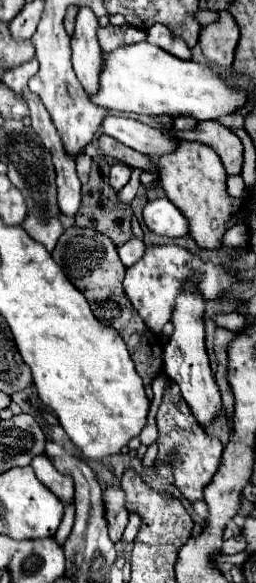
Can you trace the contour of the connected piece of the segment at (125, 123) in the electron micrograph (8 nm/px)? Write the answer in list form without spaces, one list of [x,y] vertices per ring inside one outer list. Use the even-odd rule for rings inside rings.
[[[105,115],[101,129],[105,135],[121,141],[123,145],[141,151],[145,155],[165,155],[173,151],[175,141],[171,141],[167,131],[153,129],[137,119],[131,117],[115,117],[115,115]]]

